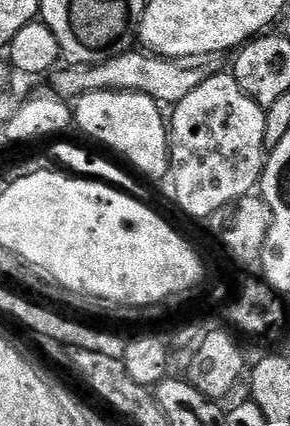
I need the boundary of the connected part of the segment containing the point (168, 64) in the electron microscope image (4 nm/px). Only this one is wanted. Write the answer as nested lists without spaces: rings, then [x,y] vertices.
[[[132,50],[117,54],[100,64],[73,64],[60,67],[50,80],[52,79],[51,84],[55,87],[52,89],[68,102],[74,102],[85,94],[109,90],[145,94],[149,98],[158,100],[160,105],[174,106],[177,102],[181,102],[181,98],[197,90],[201,82],[212,76],[213,68],[207,64],[210,63],[180,62],[166,56],[152,56],[143,50]]]

